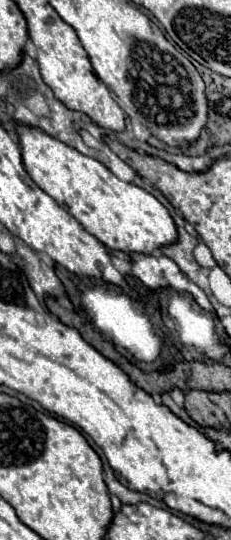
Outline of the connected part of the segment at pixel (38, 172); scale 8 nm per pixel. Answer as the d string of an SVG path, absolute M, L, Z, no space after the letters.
M19 127L23 165L29 177L67 209L87 233L97 237L107 249L123 253L151 255L155 249L177 241L177 225L169 211L145 189L117 179L103 163L81 155L77 149L33 127Z

